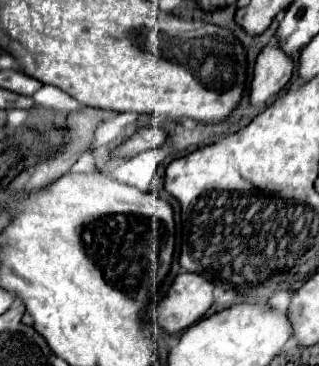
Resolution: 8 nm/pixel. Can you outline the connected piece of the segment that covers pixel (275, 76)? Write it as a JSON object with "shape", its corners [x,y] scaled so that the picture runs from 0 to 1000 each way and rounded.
{"shape":[[[840,117],[840,128],[809,150],[790,221],[784,221],[784,287],[809,287],[871,260],[909,221],[922,194],[922,167],[884,145],[865,117]]]}

